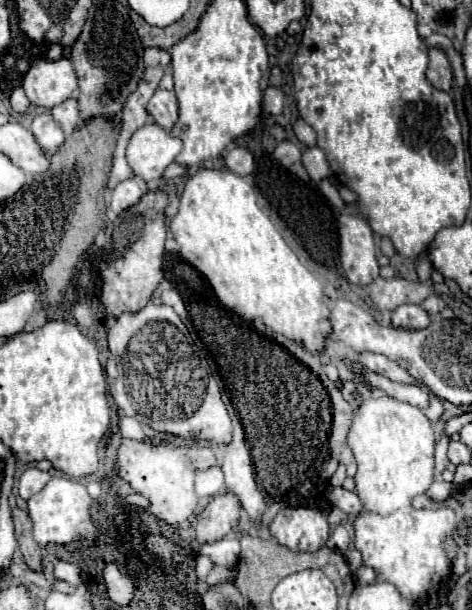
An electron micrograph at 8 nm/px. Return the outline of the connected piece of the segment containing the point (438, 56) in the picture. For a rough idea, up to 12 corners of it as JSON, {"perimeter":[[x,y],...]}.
{"perimeter":[[429,49],[427,79],[441,91],[451,89],[453,73],[443,49]]}

